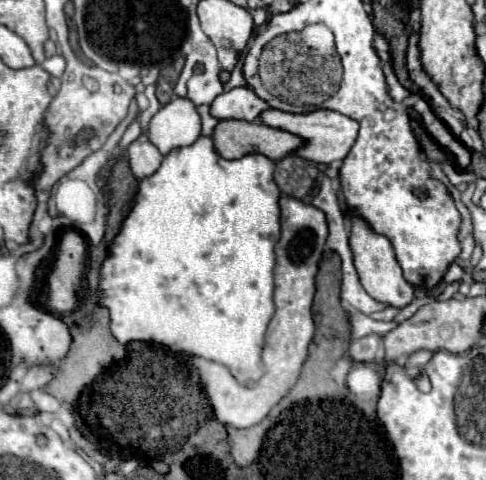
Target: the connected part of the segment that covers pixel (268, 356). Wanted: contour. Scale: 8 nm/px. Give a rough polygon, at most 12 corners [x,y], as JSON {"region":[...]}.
{"region":[[281,197],[265,375],[243,387],[191,357],[215,419],[253,427],[295,385],[313,339],[325,215]]}

